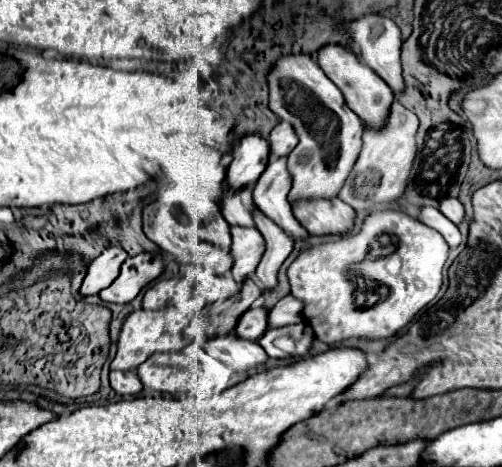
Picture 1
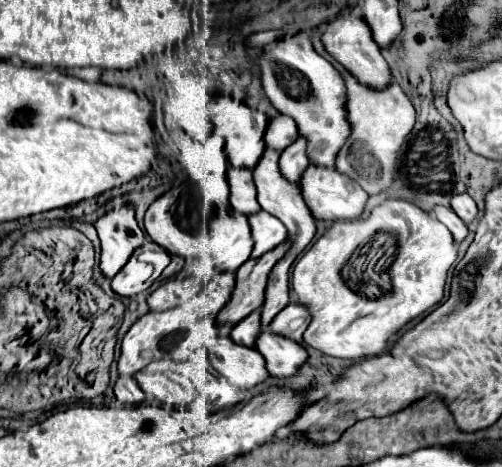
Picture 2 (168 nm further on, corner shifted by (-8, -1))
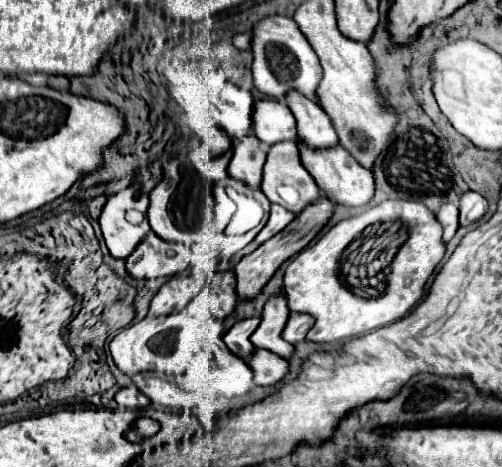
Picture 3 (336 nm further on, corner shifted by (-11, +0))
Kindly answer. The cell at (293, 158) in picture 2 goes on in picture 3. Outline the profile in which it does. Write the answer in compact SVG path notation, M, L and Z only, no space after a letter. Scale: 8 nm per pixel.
M299 92L287 94L287 104L297 120L299 142L307 148L329 148L337 142L337 134L323 108Z

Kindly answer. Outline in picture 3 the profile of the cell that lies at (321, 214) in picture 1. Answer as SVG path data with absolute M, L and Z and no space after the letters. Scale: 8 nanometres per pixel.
M299 144L299 154L301 154L301 164L307 168L307 172L313 176L315 184L321 190L321 196L331 200L335 206L367 206L373 198L375 192L375 178L369 170L365 170L363 166L359 166L349 152L345 152L345 148L341 148L339 144L327 150L311 150L311 148L303 148Z

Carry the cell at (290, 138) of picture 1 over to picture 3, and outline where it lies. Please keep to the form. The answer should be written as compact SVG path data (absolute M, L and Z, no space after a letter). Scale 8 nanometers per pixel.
M261 100L255 102L253 132L261 142L273 146L281 140L297 140L297 122L283 102Z

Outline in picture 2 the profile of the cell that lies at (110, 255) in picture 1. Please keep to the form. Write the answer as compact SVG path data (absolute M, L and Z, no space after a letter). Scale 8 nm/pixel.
M132 205L114 207L94 225L102 243L100 269L112 279L126 265L134 249L144 243L144 233L136 223Z

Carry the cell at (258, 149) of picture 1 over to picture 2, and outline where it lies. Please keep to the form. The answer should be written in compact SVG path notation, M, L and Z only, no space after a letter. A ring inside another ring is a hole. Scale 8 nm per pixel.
M220 99L220 101L212 101L212 123L214 123L216 131L220 131L220 135L226 141L228 161L232 165L236 165L236 167L254 169L256 161L260 161L260 157L264 153L264 147L266 147L264 131L266 131L266 125L268 125L268 117L262 111L252 109L252 107L248 107L248 105L240 103L240 101ZM232 141L234 141L234 147L232 147Z

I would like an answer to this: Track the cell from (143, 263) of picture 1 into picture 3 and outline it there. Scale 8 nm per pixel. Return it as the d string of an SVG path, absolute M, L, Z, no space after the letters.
M149 232L135 252L125 260L125 270L137 280L173 276L189 266L189 250L183 244L171 244Z

